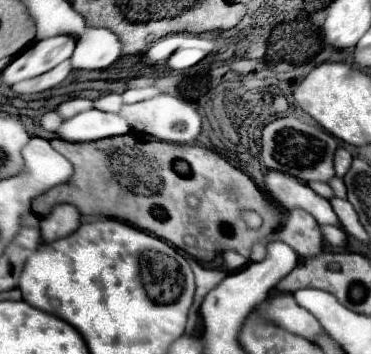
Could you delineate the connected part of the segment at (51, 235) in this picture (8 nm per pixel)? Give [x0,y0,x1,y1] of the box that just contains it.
[41,204,79,244]

